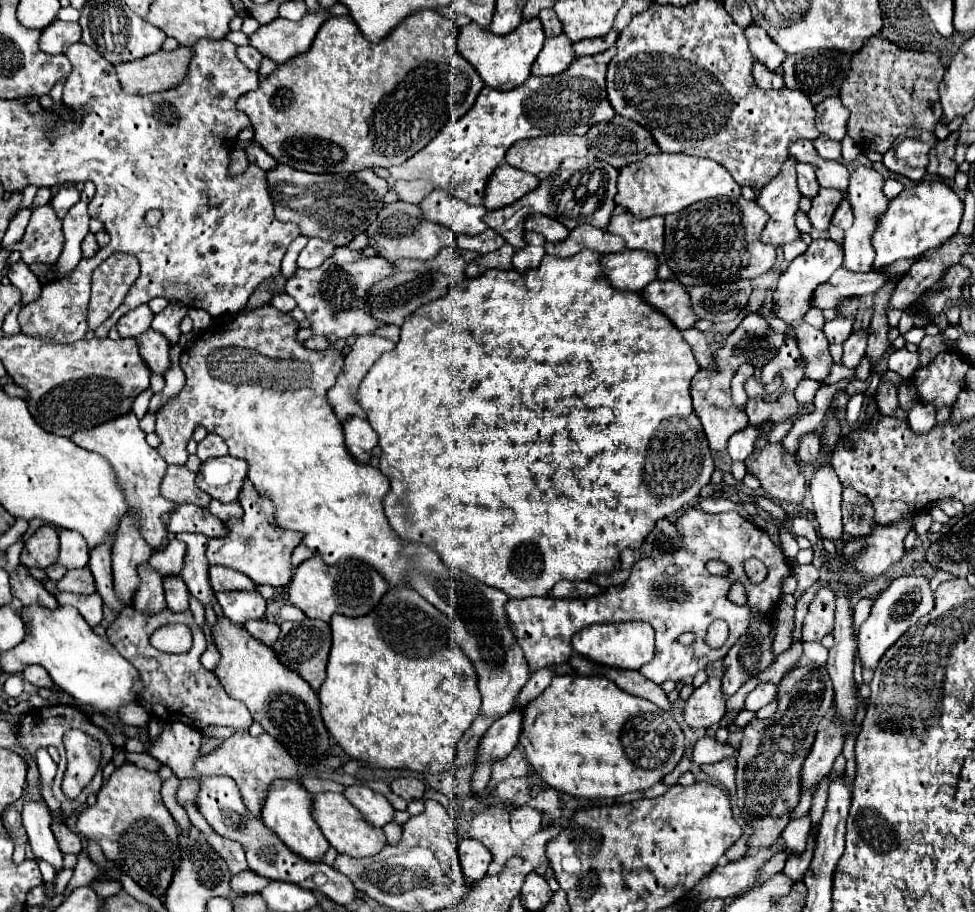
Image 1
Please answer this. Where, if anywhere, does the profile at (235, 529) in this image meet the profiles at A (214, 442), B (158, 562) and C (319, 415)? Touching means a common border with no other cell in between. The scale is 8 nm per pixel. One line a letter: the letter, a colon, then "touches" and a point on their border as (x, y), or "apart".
A: apart
B: apart
C: touches (274, 511)

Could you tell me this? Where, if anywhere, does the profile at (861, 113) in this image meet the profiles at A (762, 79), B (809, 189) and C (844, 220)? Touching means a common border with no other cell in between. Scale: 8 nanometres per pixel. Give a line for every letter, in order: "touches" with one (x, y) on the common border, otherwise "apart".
A: apart
B: apart
C: apart

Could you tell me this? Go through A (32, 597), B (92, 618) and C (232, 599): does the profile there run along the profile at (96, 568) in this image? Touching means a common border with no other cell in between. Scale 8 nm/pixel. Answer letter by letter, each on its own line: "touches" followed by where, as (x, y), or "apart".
A: apart
B: touches (100, 597)
C: apart

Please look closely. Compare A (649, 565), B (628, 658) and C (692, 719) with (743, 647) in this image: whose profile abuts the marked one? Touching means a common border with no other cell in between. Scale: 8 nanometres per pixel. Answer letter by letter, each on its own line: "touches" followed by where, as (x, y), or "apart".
A: touches (738, 638)
B: apart
C: touches (721, 689)

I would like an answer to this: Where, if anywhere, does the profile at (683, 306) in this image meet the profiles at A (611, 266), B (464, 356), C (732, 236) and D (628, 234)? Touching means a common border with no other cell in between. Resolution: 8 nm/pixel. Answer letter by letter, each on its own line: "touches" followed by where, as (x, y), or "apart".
A: touches (648, 284)
B: touches (660, 312)
C: touches (680, 283)
D: apart

